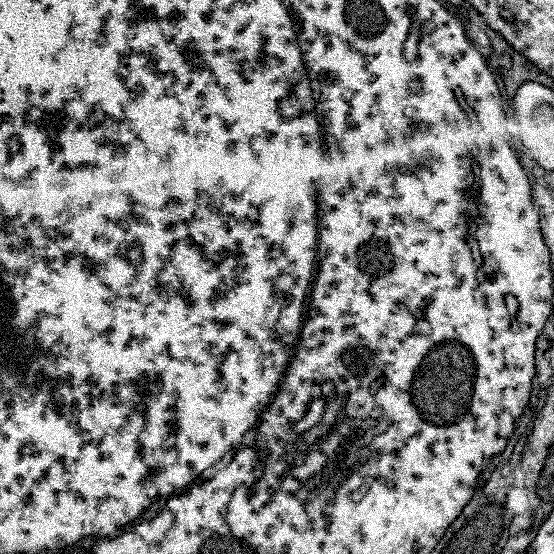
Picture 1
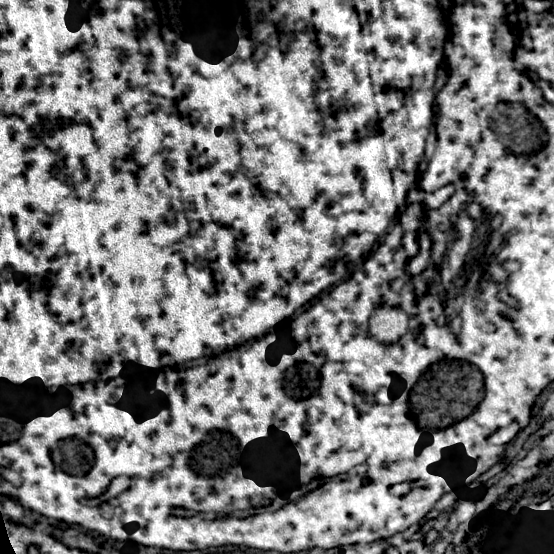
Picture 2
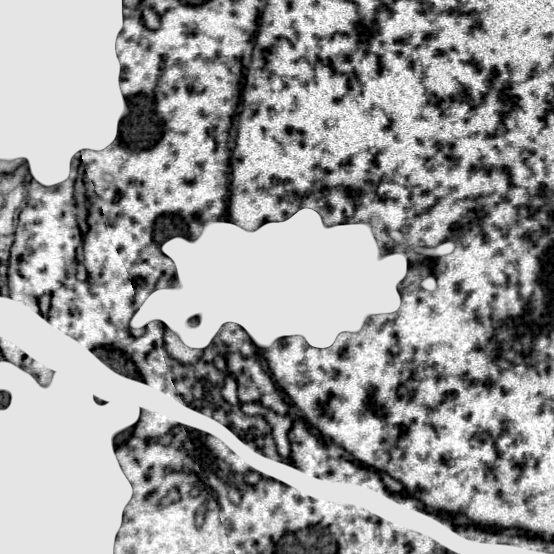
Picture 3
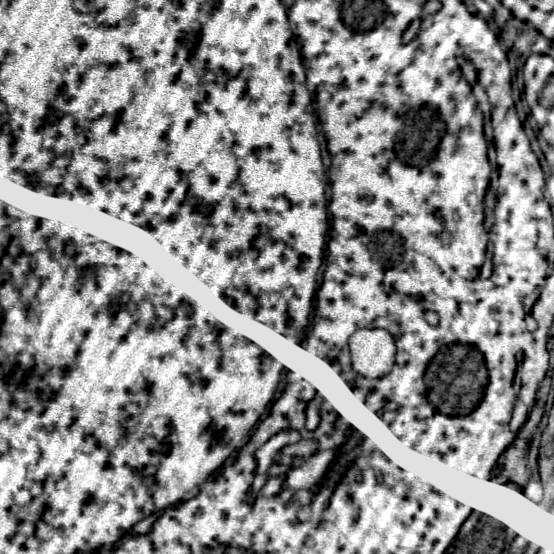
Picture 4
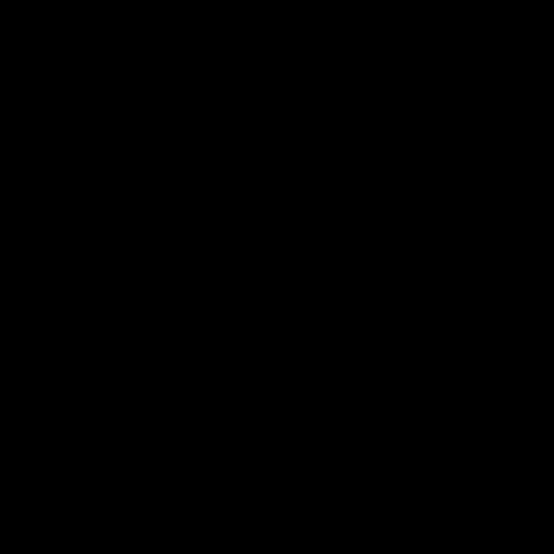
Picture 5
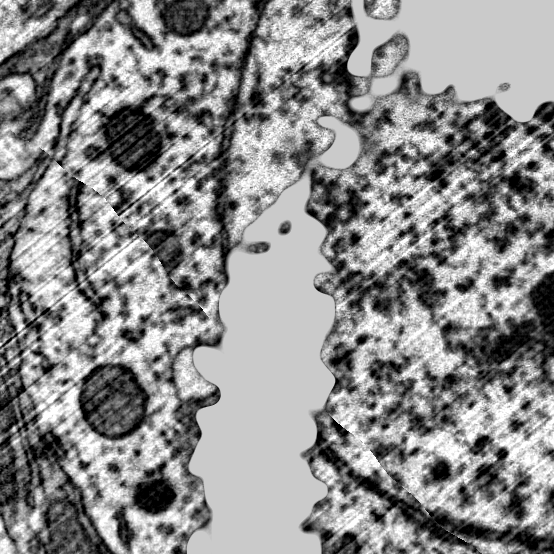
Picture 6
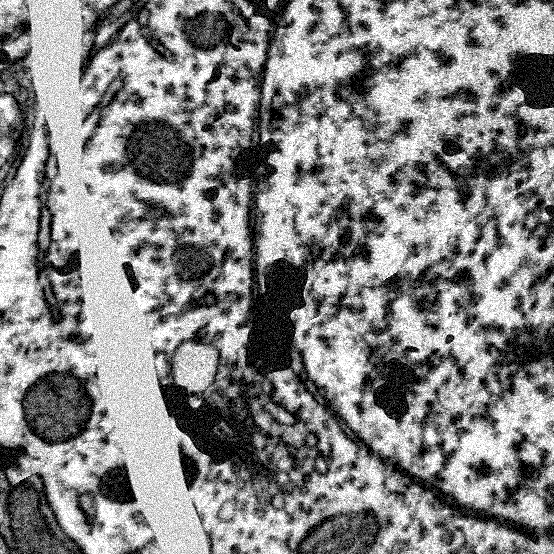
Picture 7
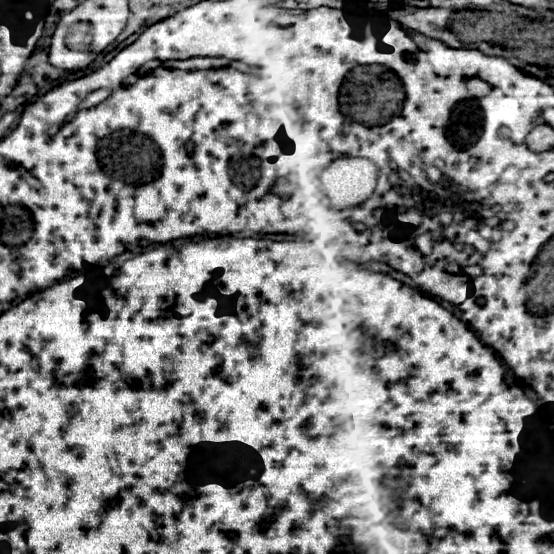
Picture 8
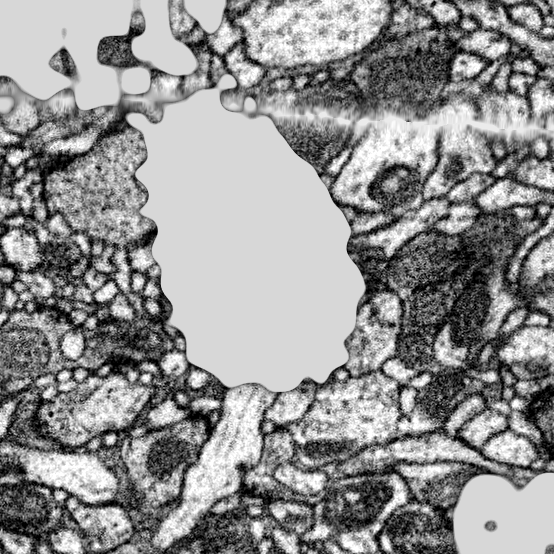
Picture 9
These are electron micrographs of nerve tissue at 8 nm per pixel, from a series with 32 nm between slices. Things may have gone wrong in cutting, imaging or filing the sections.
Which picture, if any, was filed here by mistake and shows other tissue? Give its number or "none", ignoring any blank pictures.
9

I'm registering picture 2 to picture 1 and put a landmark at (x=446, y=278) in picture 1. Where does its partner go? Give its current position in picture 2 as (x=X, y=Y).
(x=348, y=438)

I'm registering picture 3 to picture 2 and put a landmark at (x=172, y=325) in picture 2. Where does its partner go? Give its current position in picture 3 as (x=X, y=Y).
(x=274, y=134)

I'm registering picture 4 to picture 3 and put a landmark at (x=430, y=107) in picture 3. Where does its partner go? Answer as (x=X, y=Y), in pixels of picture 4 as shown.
(x=127, y=123)

